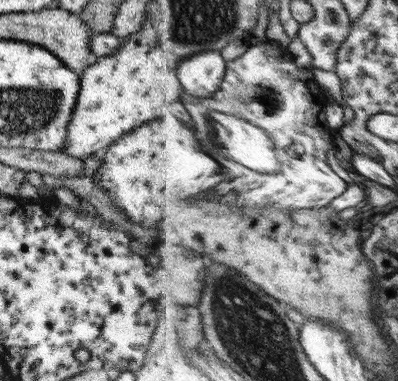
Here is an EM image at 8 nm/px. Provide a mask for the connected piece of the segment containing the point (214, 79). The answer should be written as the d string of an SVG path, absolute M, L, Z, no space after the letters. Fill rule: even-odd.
M220 49L192 55L181 62L179 75L181 83L190 95L210 100L222 90L227 76L229 62L222 57Z

